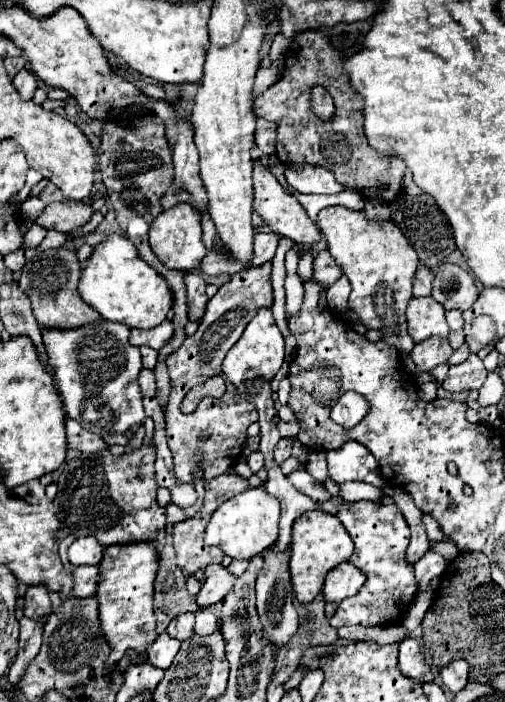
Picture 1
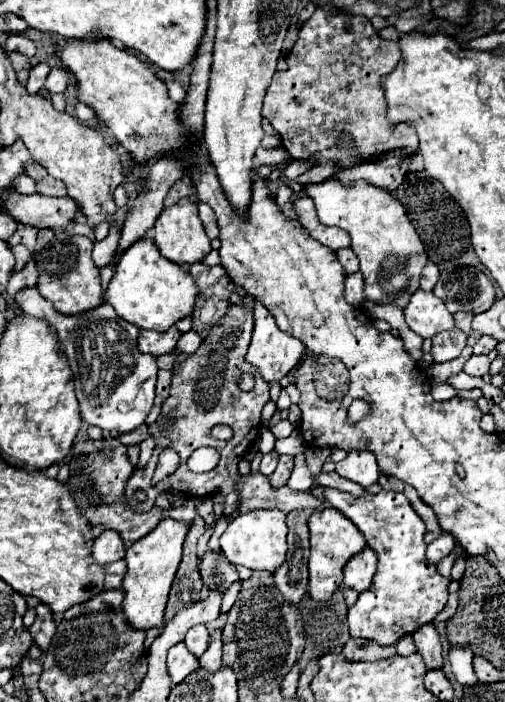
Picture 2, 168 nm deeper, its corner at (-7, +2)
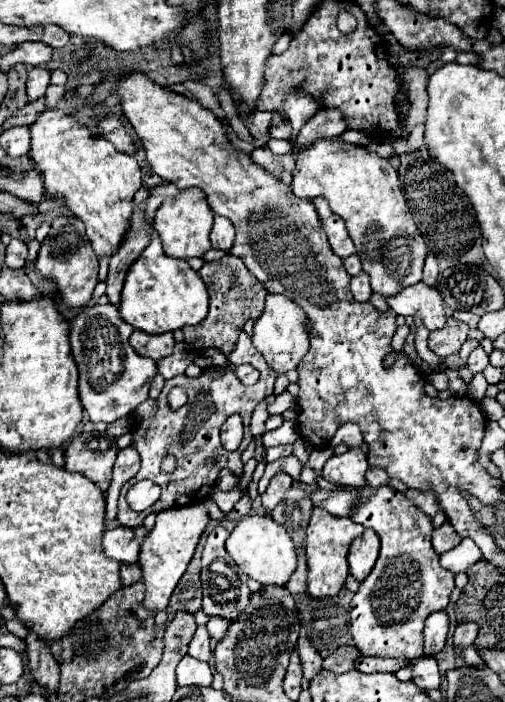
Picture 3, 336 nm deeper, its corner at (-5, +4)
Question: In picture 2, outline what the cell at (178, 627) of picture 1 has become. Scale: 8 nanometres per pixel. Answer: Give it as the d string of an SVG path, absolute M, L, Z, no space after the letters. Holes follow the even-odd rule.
M200 624L200 626L194 626L192 630L188 630L186 640L184 640L186 648L188 648L196 658L200 658L200 656L206 652L208 642L210 642L210 634L208 634L206 626L202 626L202 624Z

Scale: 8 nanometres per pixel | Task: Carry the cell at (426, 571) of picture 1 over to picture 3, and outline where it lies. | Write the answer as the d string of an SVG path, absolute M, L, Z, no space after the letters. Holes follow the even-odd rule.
M442 524L442 528L436 528L432 532L432 548L436 554L442 554L446 550L452 550L454 546L460 544L460 536L458 532L450 526L450 524Z

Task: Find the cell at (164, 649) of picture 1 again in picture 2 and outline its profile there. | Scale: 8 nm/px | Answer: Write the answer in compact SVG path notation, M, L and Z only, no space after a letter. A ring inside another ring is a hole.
M176 644L168 652L168 672L172 676L174 684L180 684L188 674L200 668L200 662L194 654L188 652L184 644Z

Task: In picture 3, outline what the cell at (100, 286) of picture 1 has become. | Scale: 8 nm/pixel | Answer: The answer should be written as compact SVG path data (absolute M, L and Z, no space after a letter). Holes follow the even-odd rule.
M154 236L126 272L118 310L130 326L146 334L174 332L186 324L198 324L206 318L208 290L198 272L194 272L186 260L168 258L162 250L160 238Z

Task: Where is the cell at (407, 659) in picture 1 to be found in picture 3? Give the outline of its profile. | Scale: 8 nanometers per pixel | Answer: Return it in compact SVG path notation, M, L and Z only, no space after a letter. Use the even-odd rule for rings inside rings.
M446 612L430 614L424 624L424 656L436 656L444 648L446 634L448 634Z

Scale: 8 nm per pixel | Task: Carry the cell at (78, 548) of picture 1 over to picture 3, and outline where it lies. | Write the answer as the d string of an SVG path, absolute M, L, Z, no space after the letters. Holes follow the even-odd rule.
M112 528L102 536L102 550L110 560L136 562L140 548L140 536L132 528Z

